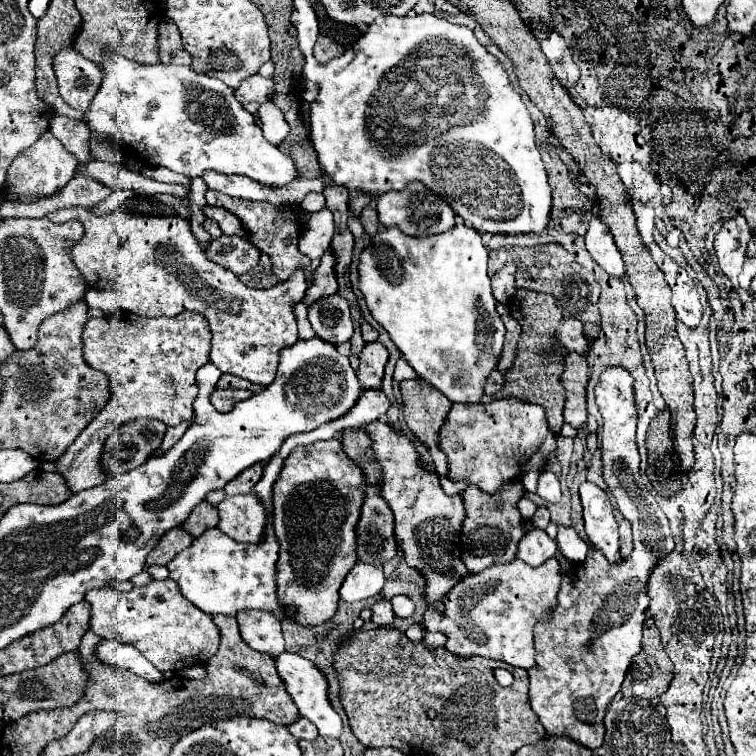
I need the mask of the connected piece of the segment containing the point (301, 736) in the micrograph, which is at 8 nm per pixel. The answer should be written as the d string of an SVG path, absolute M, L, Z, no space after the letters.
M298 718L296 722L292 722L292 724L288 726L288 730L290 730L298 740L312 740L312 738L318 736L316 726L312 726L306 718Z

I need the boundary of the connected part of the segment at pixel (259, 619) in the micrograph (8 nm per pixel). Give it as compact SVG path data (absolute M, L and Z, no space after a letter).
M244 610L236 614L240 624L240 634L244 642L270 658L280 656L284 652L284 638L280 632L280 620L272 612L260 610Z

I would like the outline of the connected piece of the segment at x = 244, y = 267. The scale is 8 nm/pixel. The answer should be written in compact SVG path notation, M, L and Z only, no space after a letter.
M220 236L218 240L212 240L206 248L208 260L228 268L236 276L250 272L260 258L260 250L246 242L242 236Z

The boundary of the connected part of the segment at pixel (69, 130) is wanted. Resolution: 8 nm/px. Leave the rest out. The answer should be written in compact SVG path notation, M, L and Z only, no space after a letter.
M54 116L48 128L62 144L68 152L72 152L78 160L78 164L84 164L86 160L90 162L90 154L88 154L88 138L90 138L90 130L84 122L80 120L72 120L72 118L64 118L64 116Z

